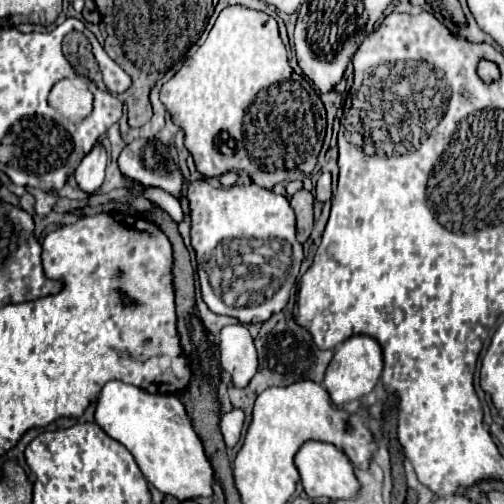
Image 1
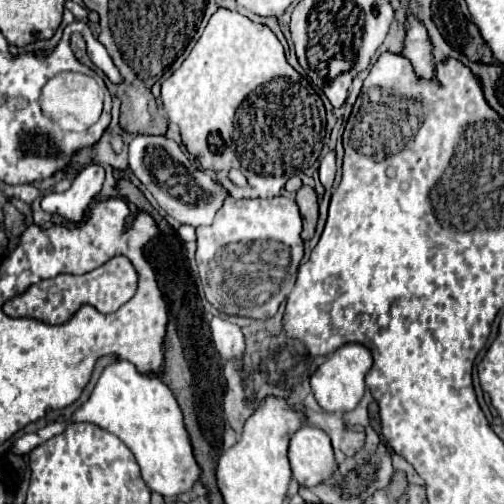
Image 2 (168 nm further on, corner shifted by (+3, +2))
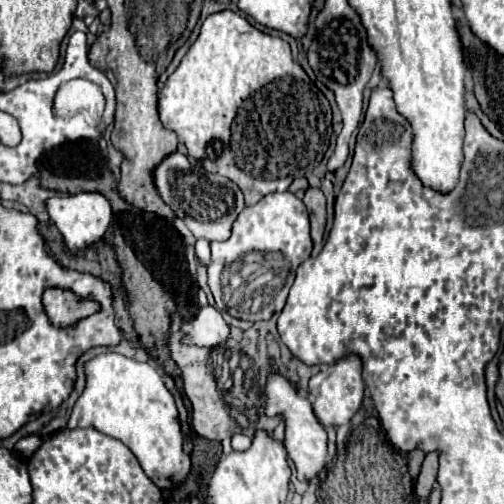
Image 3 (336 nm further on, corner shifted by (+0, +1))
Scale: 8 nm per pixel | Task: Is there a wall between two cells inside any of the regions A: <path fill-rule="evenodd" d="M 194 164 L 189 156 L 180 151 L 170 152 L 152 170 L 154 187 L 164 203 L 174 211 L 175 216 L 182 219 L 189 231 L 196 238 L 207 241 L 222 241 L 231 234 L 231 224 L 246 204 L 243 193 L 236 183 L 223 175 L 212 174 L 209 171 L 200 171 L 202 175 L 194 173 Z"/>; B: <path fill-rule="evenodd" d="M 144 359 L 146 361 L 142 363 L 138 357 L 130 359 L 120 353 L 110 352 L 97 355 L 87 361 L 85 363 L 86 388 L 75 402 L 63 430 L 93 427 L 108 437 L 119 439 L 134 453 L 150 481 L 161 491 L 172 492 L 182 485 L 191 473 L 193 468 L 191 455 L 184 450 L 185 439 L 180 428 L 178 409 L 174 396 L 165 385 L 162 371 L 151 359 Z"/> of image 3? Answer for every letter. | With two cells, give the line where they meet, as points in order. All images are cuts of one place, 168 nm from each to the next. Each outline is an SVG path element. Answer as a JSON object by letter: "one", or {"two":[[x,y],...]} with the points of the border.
{"A":"one","B":"one"}

